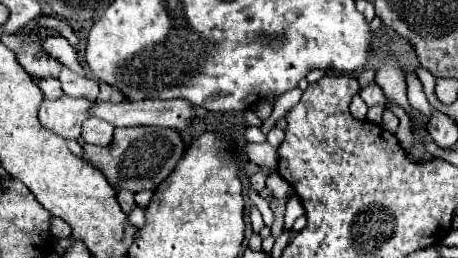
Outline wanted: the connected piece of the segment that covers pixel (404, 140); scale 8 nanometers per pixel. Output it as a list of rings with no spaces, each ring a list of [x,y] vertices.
[[[387,102],[386,108],[390,109],[399,118],[400,124],[395,136],[401,147],[403,147],[406,152],[409,152],[413,143],[409,116],[402,108],[395,104],[391,104],[390,102]]]

